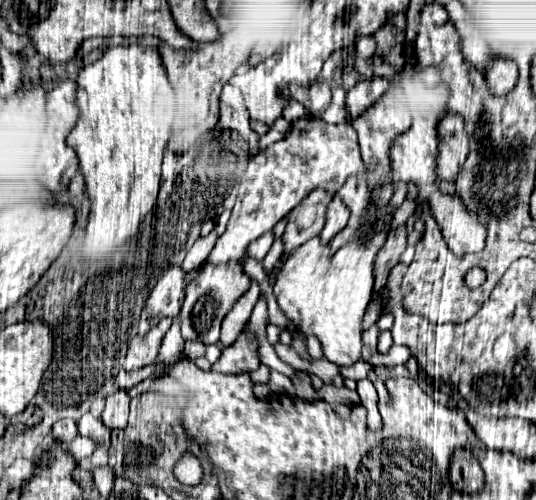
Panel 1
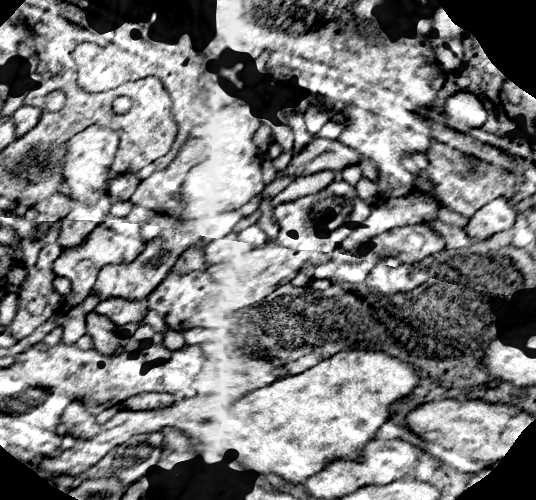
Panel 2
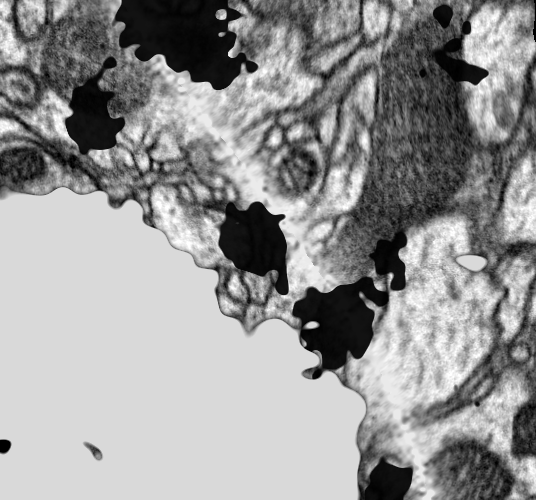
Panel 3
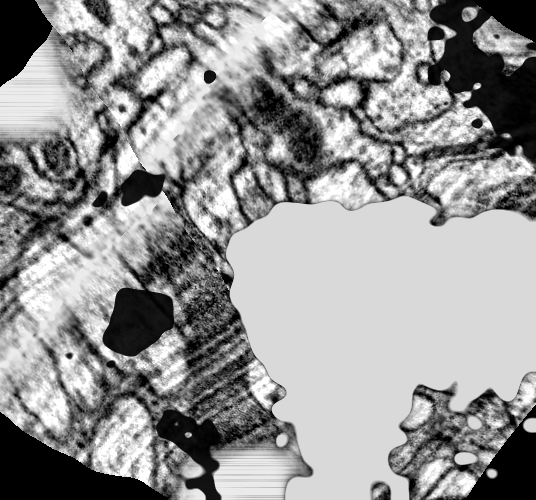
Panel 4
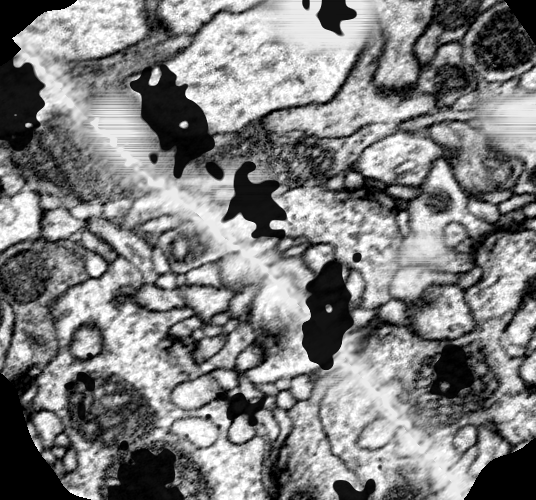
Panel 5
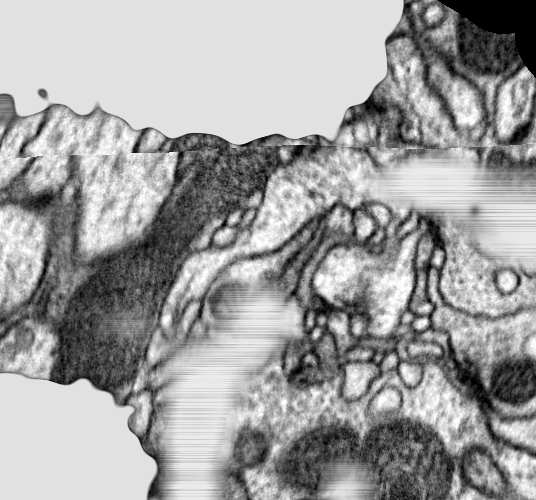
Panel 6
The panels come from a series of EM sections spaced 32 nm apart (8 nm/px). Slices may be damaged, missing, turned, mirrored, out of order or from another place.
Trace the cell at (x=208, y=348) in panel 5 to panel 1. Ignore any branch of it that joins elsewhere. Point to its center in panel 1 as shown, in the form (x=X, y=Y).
(x=303, y=383)

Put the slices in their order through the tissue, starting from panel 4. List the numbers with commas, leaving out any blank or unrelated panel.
4, 2, 1, 3, 6, 5

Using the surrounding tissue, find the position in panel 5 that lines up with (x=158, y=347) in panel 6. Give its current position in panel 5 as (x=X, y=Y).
(x=117, y=211)

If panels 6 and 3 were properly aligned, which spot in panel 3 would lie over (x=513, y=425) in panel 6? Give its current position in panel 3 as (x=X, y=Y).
(x=0, y=131)

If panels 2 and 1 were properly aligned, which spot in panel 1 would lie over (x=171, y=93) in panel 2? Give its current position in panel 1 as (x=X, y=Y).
(x=438, y=328)

